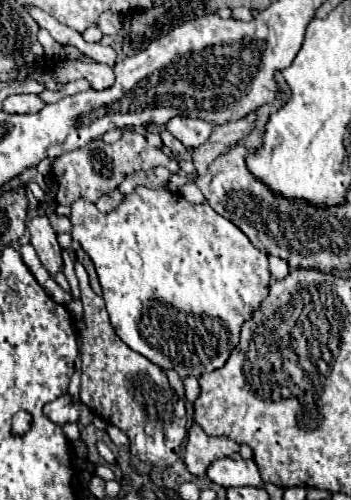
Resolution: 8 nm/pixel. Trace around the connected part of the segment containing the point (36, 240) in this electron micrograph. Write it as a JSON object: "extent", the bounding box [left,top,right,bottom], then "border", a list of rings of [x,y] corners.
{"extent":[27,215,63,275],"border":[[[37,215],[27,223],[29,235],[31,235],[31,245],[35,247],[43,267],[55,275],[63,269],[63,259],[61,259],[61,247],[57,243],[57,235],[49,225],[49,219],[45,215]]]}

